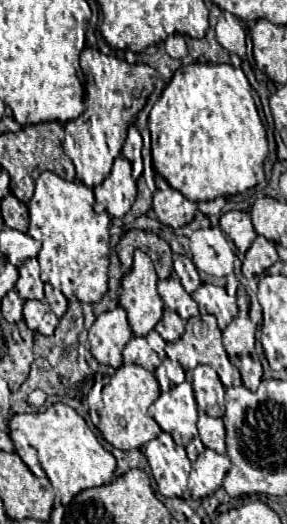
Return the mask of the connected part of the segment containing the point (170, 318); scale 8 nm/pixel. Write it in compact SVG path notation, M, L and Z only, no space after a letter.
M165 310L161 322L155 326L155 330L161 334L161 338L165 342L175 342L183 332L185 332L185 322L181 320L181 316L177 316L175 312Z

